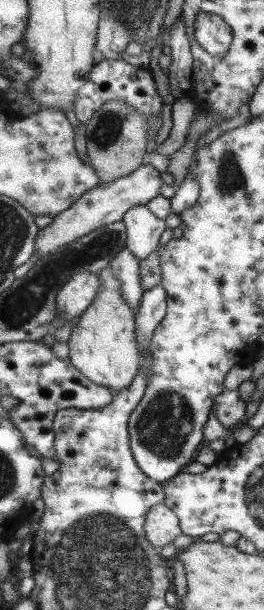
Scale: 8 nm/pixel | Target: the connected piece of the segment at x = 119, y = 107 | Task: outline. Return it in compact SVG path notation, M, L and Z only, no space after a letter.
M113 99L93 111L84 126L88 163L99 177L100 185L111 183L119 177L129 176L145 161L146 120L136 109L127 107L122 101Z

